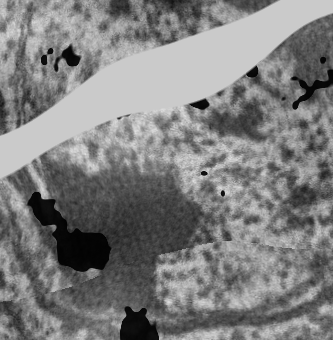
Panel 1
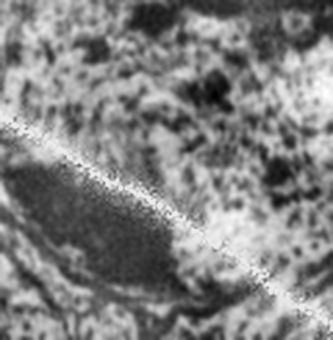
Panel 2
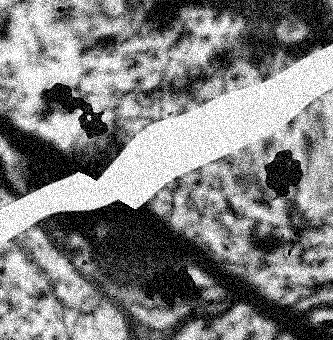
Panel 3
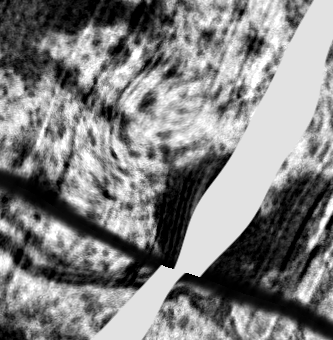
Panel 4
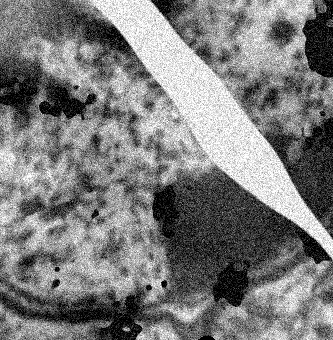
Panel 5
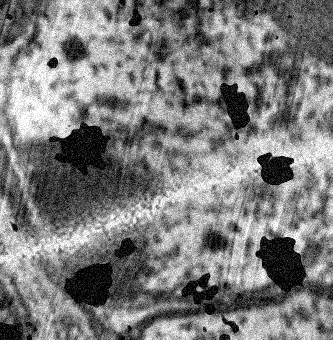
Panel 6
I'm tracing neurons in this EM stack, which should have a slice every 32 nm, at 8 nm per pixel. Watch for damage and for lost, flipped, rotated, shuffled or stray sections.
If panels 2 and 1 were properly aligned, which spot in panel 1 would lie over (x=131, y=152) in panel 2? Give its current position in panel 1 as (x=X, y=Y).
(x=155, y=166)

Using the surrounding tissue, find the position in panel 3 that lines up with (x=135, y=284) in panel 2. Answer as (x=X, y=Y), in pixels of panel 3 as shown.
(x=131, y=284)

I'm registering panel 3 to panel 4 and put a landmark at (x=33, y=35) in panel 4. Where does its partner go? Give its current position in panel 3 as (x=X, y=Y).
(x=251, y=14)

